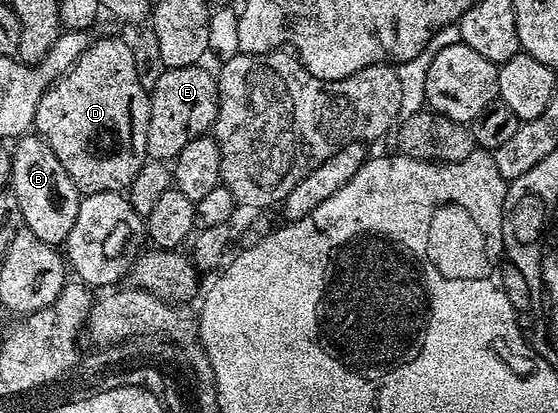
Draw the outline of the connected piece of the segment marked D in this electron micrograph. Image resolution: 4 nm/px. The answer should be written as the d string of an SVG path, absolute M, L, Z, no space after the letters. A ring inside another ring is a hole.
M101 38L98 42L96 39L90 41L87 52L83 52L83 56L79 56L79 60L75 60L72 68L58 82L53 83L47 92L43 92L43 96L39 100L39 108L35 108L32 129L40 134L42 140L51 148L51 152L55 152L59 164L63 164L63 168L67 168L67 176L71 176L71 180L82 195L95 192L115 192L116 190L125 192L128 191L131 180L135 180L135 172L139 172L139 168L147 161L145 149L147 148L147 124L149 123L149 96L150 91L145 90L143 84L139 84L139 76L135 76L135 60L131 56L129 42L121 38Z

